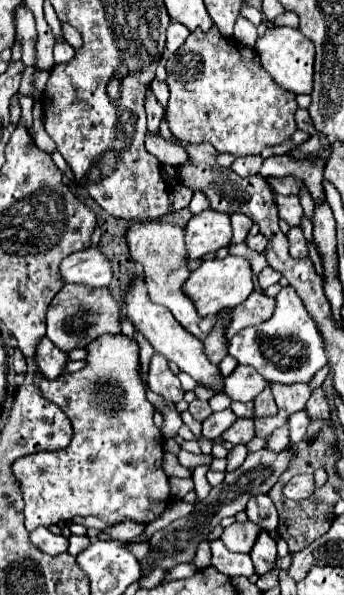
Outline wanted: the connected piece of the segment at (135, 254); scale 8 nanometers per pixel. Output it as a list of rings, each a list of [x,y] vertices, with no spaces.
[[[141,222],[135,226],[129,226],[127,242],[131,250],[131,258],[143,266],[143,276],[149,288],[149,298],[155,304],[163,304],[173,312],[177,322],[189,330],[195,338],[205,340],[209,330],[215,324],[215,318],[203,318],[197,314],[193,302],[181,292],[181,284],[189,276],[187,260],[185,260],[185,240],[183,240],[183,228],[169,224],[169,222]]]

